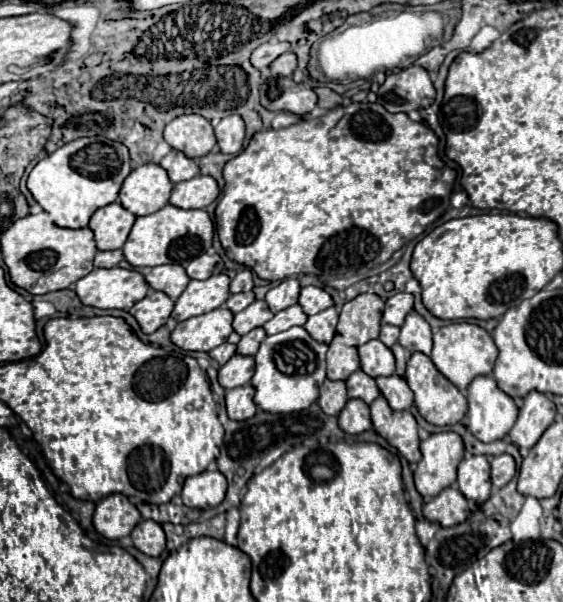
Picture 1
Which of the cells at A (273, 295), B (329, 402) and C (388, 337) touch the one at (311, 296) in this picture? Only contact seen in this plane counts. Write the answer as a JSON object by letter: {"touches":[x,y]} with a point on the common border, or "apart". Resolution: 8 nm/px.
{"A":{"touches":[299,295]},"B":"apart","C":"apart"}

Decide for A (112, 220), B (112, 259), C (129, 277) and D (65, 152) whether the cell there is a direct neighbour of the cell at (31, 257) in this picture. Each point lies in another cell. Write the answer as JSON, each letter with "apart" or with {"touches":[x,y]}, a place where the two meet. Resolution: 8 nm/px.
{"A":{"touches":[93,237]},"B":{"touches":[93,259]},"C":{"touches":[82,276]},"D":{"touches":[59,225]}}

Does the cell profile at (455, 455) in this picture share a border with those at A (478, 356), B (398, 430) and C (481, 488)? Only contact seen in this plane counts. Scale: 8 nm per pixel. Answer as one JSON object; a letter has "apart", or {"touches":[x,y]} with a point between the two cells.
{"A":"apart","B":{"touches":[420,451]},"C":{"touches":[456,471]}}

